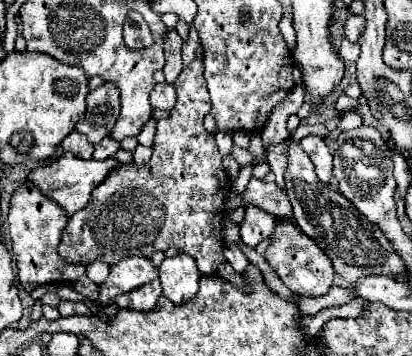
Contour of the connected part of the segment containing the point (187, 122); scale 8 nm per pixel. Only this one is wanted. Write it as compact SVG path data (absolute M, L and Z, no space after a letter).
M202 60L188 64L174 82L180 110L158 120L154 154L146 166L122 164L110 172L104 184L92 192L86 208L72 214L58 246L60 256L72 264L104 260L116 264L130 256L152 256L158 250L176 248L192 256L202 276L212 276L226 262L220 224L230 180L222 170L222 158L214 134L204 130L204 116L210 114L210 98L202 76Z

